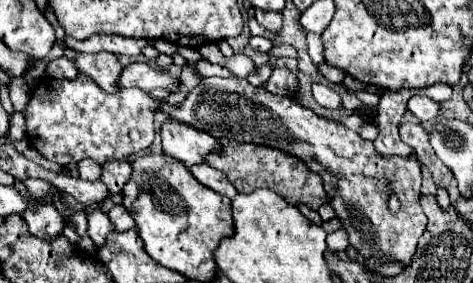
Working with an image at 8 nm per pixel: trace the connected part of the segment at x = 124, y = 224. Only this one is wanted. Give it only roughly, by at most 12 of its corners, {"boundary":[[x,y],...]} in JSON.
{"boundary":[[115,205],[109,211],[117,231],[133,227],[127,207]]}

